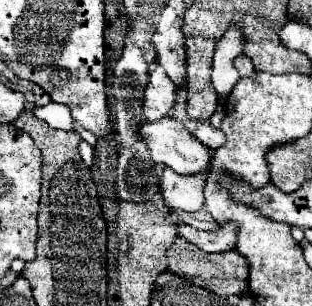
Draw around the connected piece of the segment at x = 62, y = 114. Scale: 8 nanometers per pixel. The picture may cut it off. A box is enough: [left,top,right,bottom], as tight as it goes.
[34,103,72,131]

